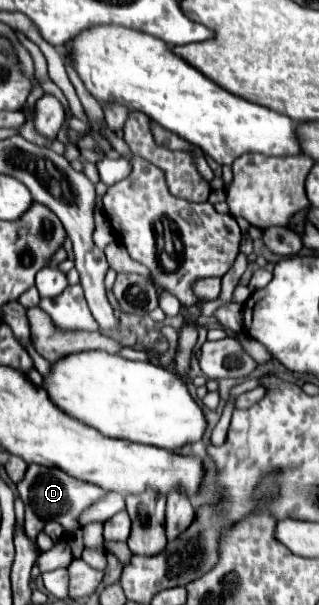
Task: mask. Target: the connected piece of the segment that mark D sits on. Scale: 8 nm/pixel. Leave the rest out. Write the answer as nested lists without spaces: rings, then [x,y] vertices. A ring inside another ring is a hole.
[[[30,464],[24,480],[18,484],[18,494],[26,506],[26,522],[24,522],[26,534],[30,538],[36,538],[38,532],[42,532],[42,528],[48,522],[58,522],[68,532],[76,530],[82,510],[86,510],[86,506],[92,506],[94,502],[98,502],[98,498],[104,498],[108,494],[108,490],[102,490],[100,486],[92,486],[92,482],[80,482],[80,478],[64,474],[58,468]]]

